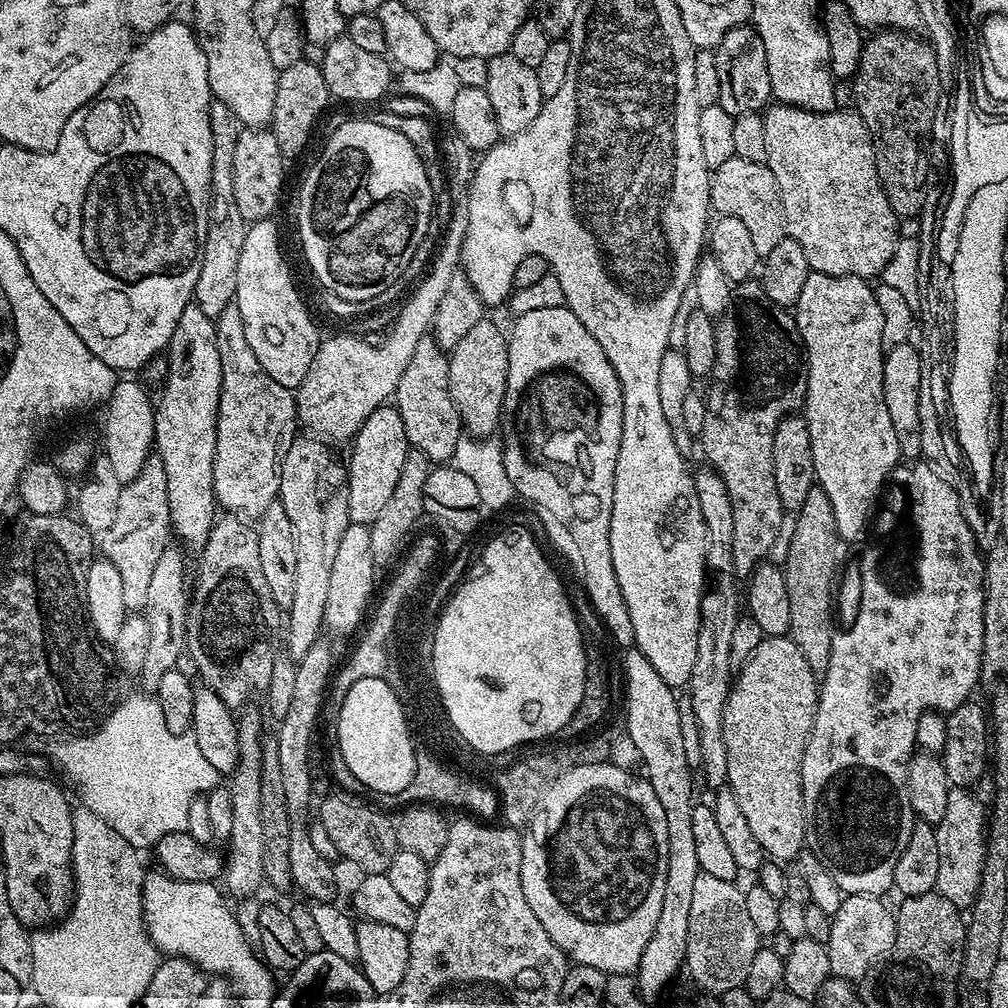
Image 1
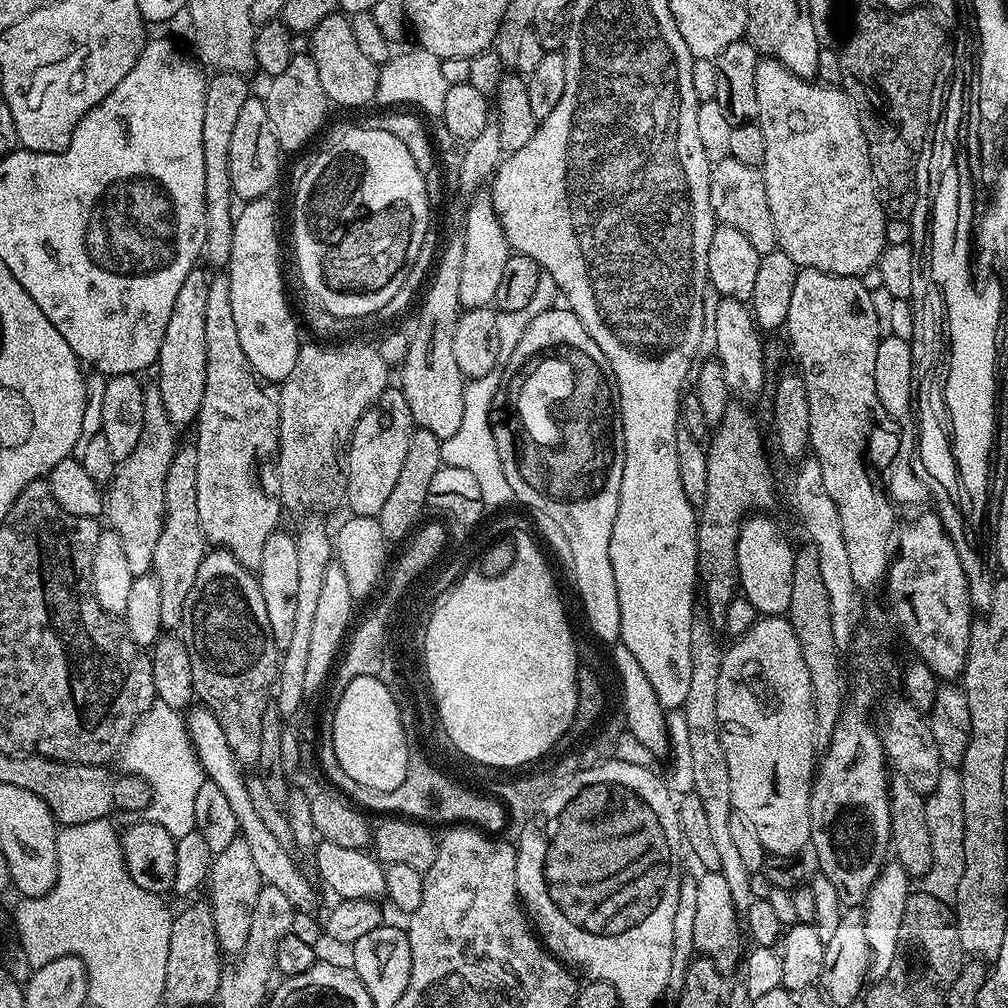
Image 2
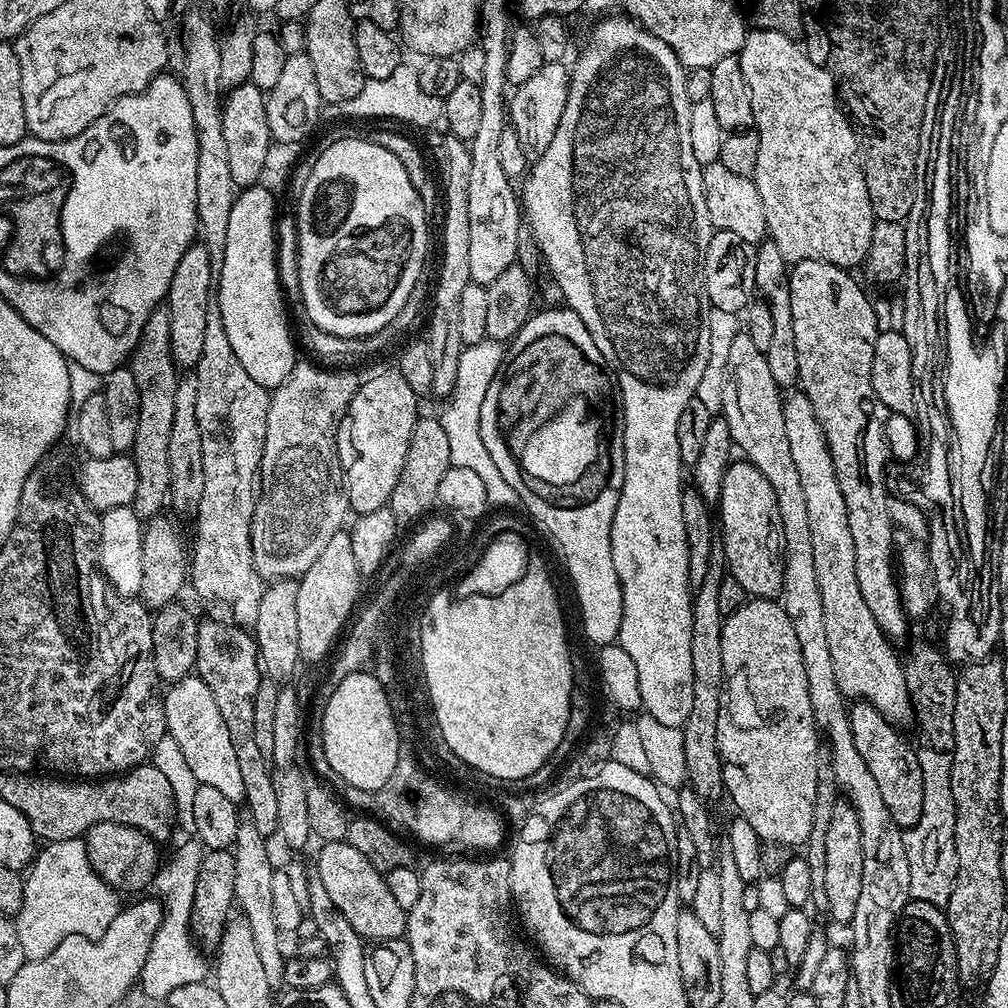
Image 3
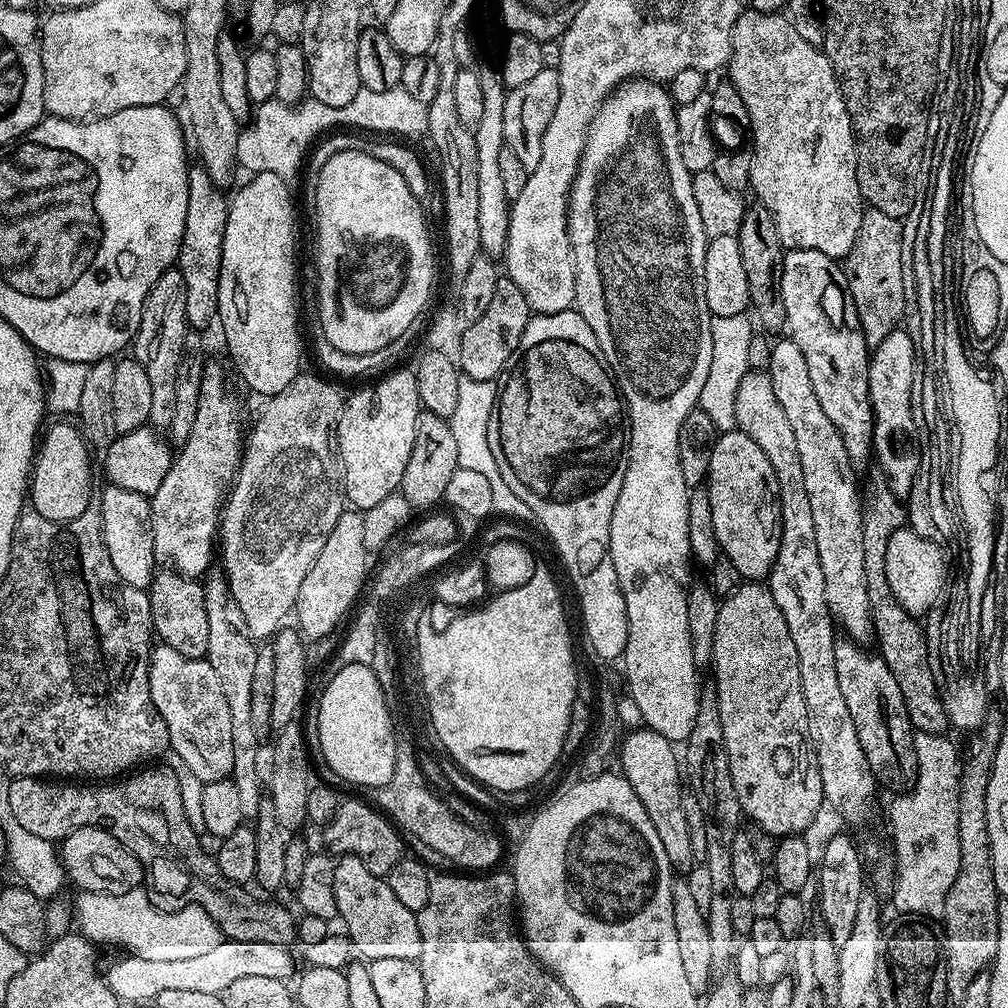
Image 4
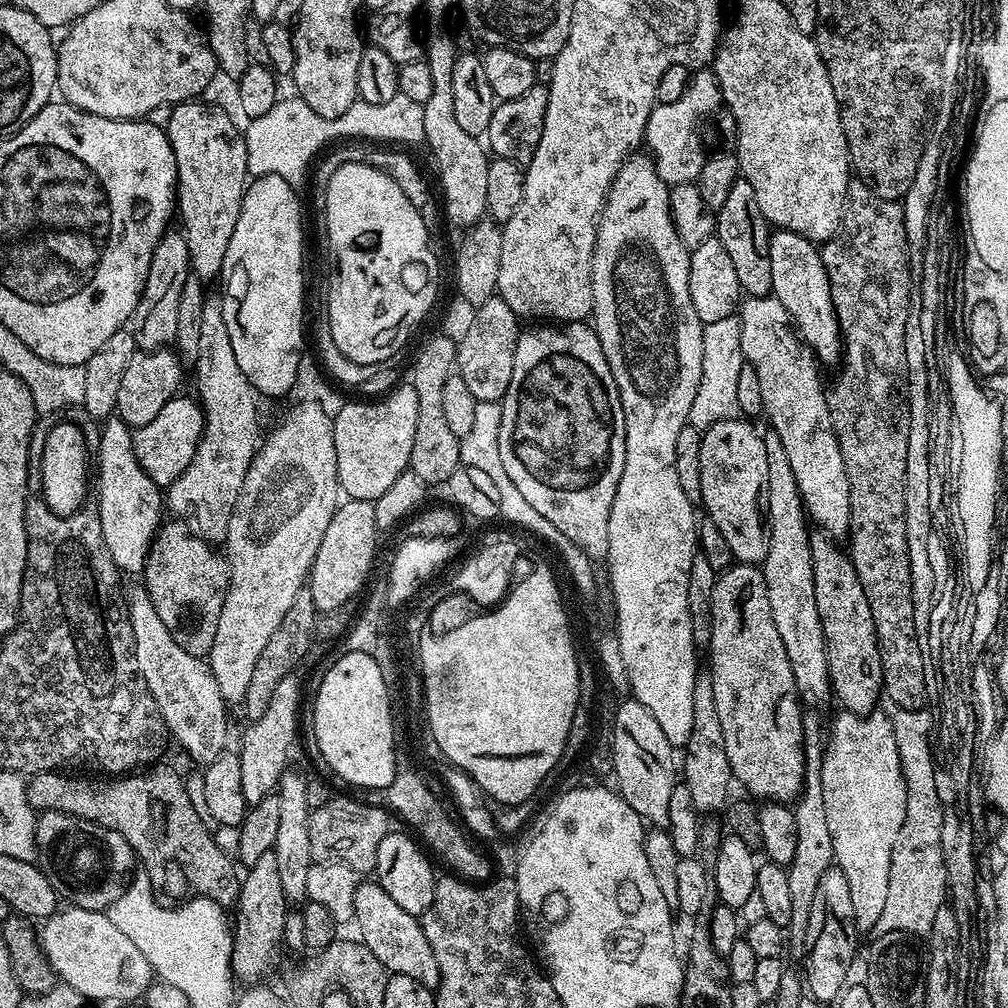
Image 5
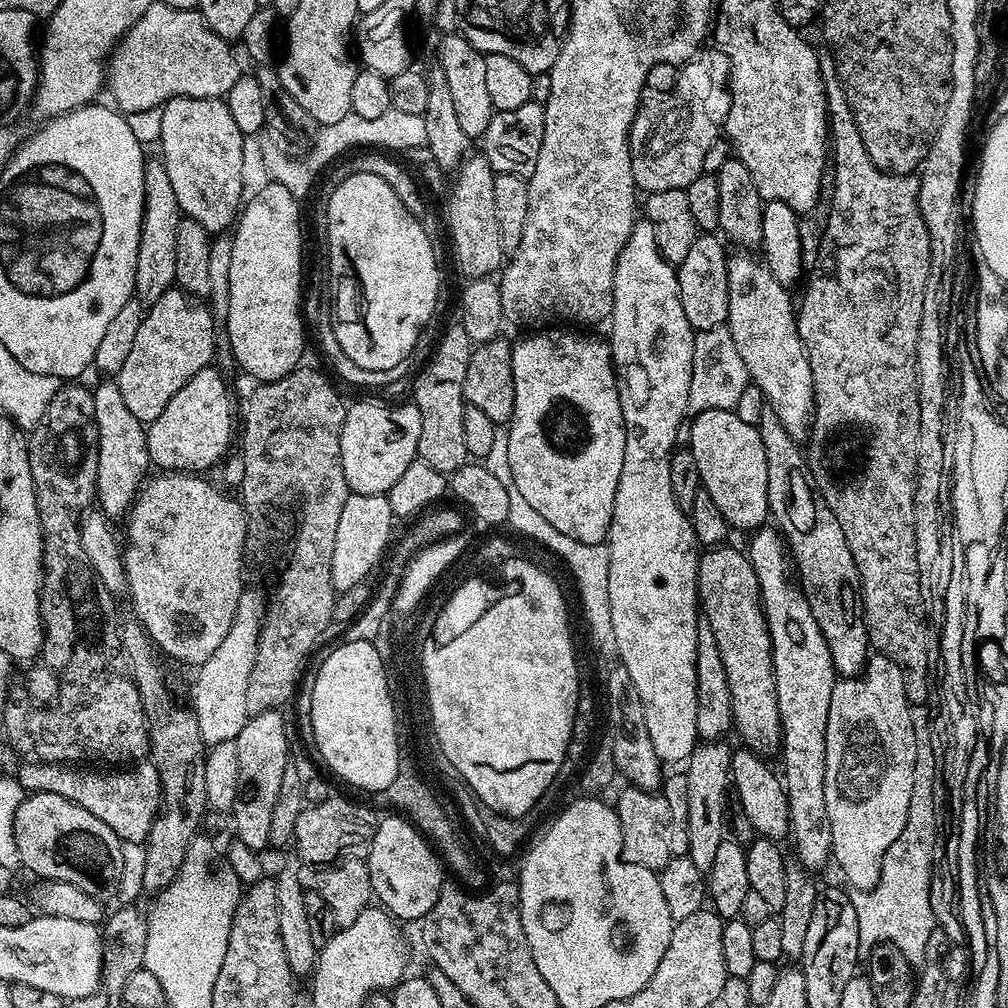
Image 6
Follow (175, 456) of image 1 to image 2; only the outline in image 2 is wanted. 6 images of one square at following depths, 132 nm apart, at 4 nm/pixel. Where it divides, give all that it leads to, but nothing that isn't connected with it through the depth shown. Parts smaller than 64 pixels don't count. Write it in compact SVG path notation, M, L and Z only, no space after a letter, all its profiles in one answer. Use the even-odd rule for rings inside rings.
M200 266L186 274L186 282L182 282L178 298L174 298L174 310L170 310L170 322L166 322L166 334L162 334L160 356L154 365L156 376L160 379L158 387L162 394L162 406L166 406L170 422L180 430L184 430L187 424L188 427L195 425L196 415L202 406L202 394L206 394L206 301L210 294L209 279L209 273Z

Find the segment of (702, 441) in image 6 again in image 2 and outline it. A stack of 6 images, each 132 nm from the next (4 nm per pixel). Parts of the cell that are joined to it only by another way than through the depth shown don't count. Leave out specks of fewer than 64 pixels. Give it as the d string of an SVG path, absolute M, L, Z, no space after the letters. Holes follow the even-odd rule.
M756 514L740 526L736 557L740 571L740 592L751 602L761 616L785 615L790 606L790 593L794 587L794 558L792 544L780 533L780 528L764 514Z

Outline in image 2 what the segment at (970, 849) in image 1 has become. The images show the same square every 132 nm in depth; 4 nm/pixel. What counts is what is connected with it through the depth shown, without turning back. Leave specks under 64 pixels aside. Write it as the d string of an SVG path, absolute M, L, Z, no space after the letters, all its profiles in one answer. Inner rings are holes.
M952 766L941 767L936 784L926 796L926 826L930 826L930 870L922 877L923 891L951 905L958 894L958 882L962 882L962 870L966 866L964 853L964 819L962 818L962 778Z

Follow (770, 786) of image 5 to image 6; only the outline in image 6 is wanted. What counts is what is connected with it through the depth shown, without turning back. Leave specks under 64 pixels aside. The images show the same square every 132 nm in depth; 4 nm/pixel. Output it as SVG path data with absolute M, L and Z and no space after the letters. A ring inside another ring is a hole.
M717 546L709 548L700 556L700 564L696 567L696 591L698 593L699 603L702 605L702 615L709 620L710 626L713 627L714 636L718 642L718 650L721 651L722 664L725 666L726 680L729 682L730 702L732 703L732 722L734 732L741 736L743 743L752 751L761 754L775 753L780 747L780 715L778 714L778 698L774 690L774 670L772 669L772 643L770 642L770 634L766 626L766 618L764 617L764 607L760 604L760 587L758 586L758 577L754 574L754 566L750 566L747 555L743 551L740 552L736 548L728 548L729 546Z

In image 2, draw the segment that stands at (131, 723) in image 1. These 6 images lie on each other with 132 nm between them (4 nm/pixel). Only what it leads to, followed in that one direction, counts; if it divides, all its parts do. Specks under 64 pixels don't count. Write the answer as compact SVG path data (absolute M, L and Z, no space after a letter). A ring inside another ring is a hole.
M159 702L153 704L144 719L129 732L128 741L124 743L118 760L124 763L123 771L127 775L143 780L150 789L147 819L161 824L177 838L196 831L194 801L198 795L198 786L202 786L206 777L192 751L185 717L177 709Z

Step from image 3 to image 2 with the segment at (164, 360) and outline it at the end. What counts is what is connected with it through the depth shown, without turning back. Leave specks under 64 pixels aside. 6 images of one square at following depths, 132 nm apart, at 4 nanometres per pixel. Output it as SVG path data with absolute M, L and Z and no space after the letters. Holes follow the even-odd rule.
M148 386L144 389L142 402L142 434L134 450L116 466L115 476L106 488L106 517L111 531L122 538L122 547L133 576L146 576L152 571L154 550L162 535L166 510L166 472L178 447L178 429L170 422L166 406L162 406L159 387Z

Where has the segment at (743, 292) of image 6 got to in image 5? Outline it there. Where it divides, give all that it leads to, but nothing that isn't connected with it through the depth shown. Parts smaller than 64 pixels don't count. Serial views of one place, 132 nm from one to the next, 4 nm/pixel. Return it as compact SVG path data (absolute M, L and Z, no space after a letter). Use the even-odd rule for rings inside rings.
M769 294L767 296L748 296L741 303L738 309L740 317L740 325L742 326L742 354L747 364L757 368L759 385L762 386L762 402L764 403L763 415L768 416L771 431L776 432L780 436L782 446L786 450L786 458L790 458L790 470L794 470L794 482L798 482L798 490L800 497L804 500L804 511L808 513L811 521L823 531L827 532L833 538L844 538L848 535L848 527L850 526L850 478L846 478L846 462L842 458L842 450L838 446L838 438L836 432L832 429L832 419L830 418L830 410L828 409L828 398L826 395L826 384L820 381L821 369L818 367L818 361L811 348L804 342L803 336L796 330L795 324L792 323L792 316L786 310L786 306L782 306L782 302L778 302L775 296Z

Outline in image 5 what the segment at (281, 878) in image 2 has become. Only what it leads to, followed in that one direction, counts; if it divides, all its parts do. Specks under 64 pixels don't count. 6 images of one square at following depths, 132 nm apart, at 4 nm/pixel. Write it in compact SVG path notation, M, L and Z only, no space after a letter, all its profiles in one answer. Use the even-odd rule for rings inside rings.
M143 586L127 589L126 607L128 621L134 634L134 654L138 670L162 714L171 739L184 747L184 752L200 766L206 766L218 758L229 747L228 712L218 682L201 657L190 654L174 642L166 622L158 618L154 602L150 602L148 591Z

